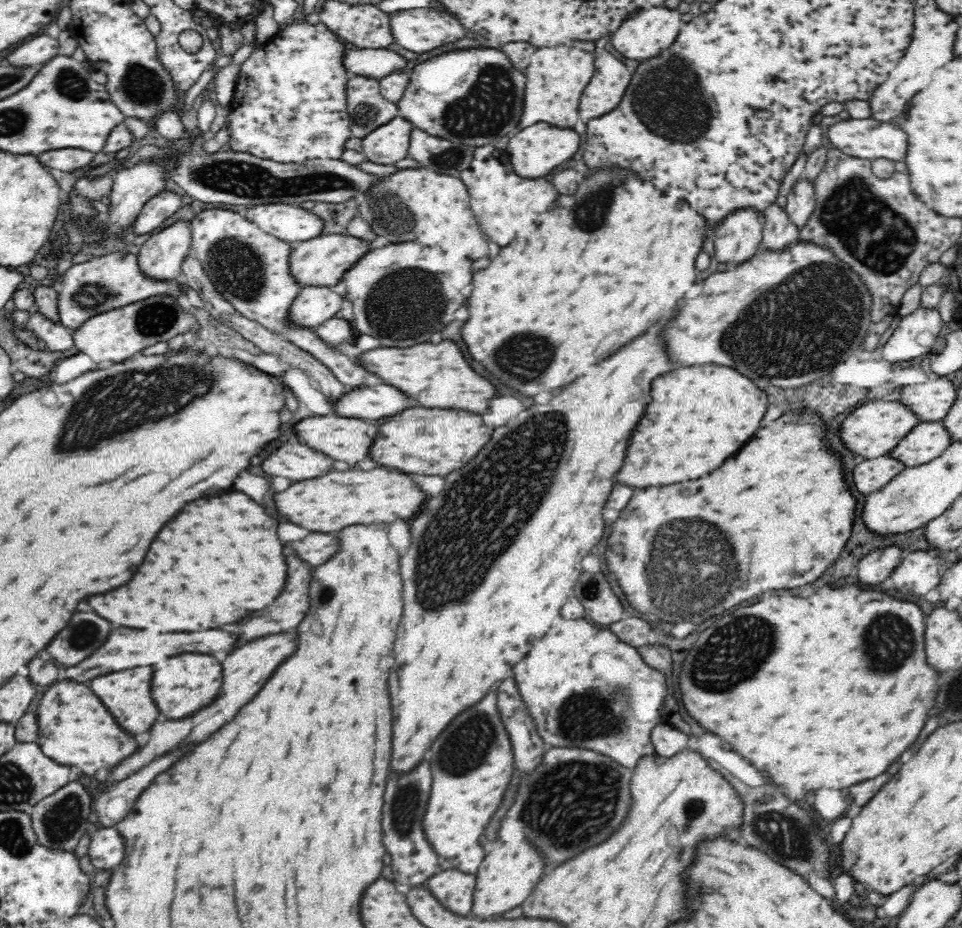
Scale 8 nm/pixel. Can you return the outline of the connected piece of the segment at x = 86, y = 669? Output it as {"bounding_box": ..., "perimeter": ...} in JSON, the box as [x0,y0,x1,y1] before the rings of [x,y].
{"bounding_box":[66,628,236,682],"perimeter":[[[114,628],[110,632],[110,636],[106,638],[106,642],[92,654],[88,656],[84,662],[72,666],[66,670],[66,676],[70,680],[78,680],[78,682],[86,682],[92,680],[96,676],[102,674],[110,674],[116,670],[128,670],[128,668],[136,668],[136,666],[150,666],[156,664],[168,656],[178,654],[180,650],[186,652],[202,652],[202,654],[212,654],[216,650],[222,652],[232,652],[236,648],[236,640],[232,634],[222,632],[222,630],[204,630],[204,632],[188,632],[188,634],[152,634],[148,630],[134,630],[134,628]]]}

